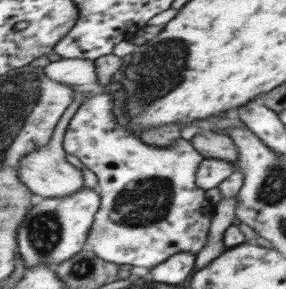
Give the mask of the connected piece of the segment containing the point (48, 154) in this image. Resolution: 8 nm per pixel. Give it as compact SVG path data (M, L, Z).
M75 88L74 92L74 99L66 108L63 117L54 128L51 140L44 147L39 147L37 150L31 151L28 155L25 155L19 163L17 169L18 177L31 193L34 193L38 198L68 197L84 187L81 170L77 169L66 160L67 153L63 148L63 137L66 128L68 128L69 122L73 119L76 111L86 99L86 95L78 91L78 89Z

